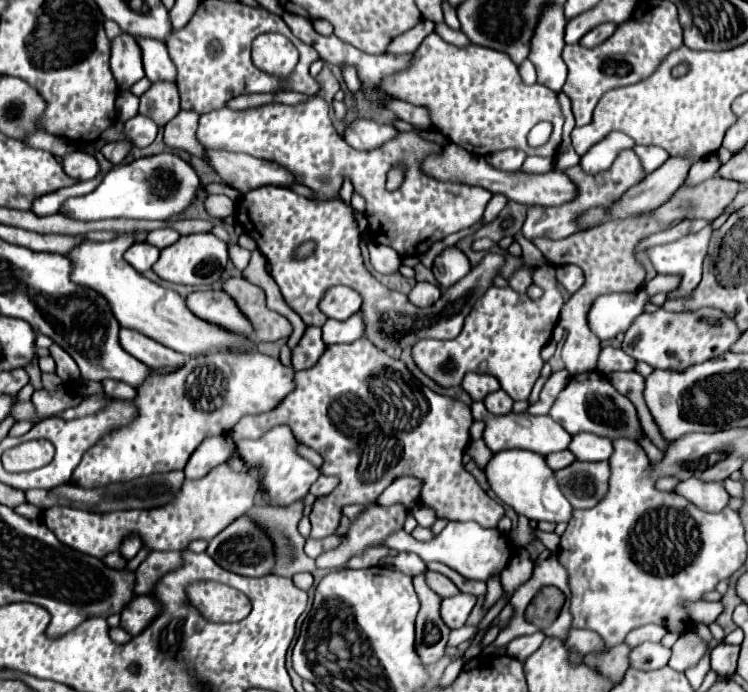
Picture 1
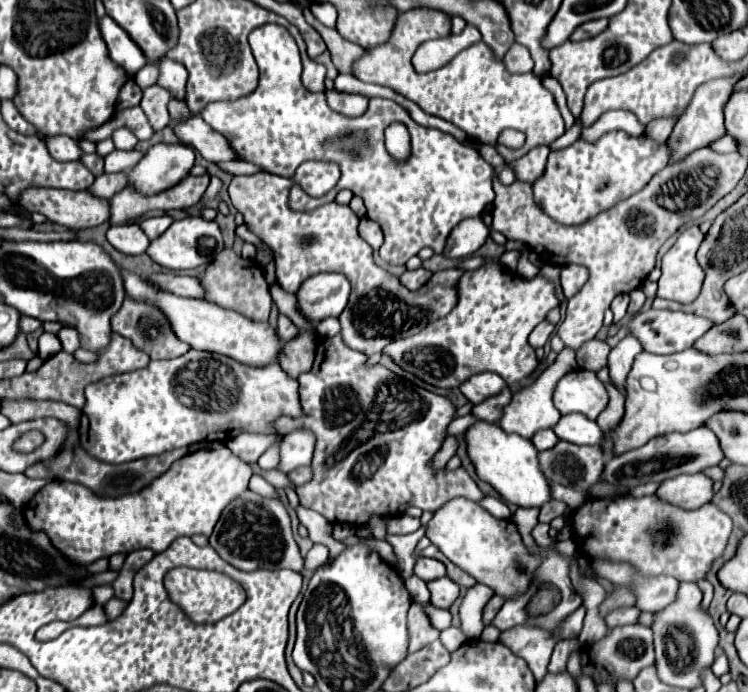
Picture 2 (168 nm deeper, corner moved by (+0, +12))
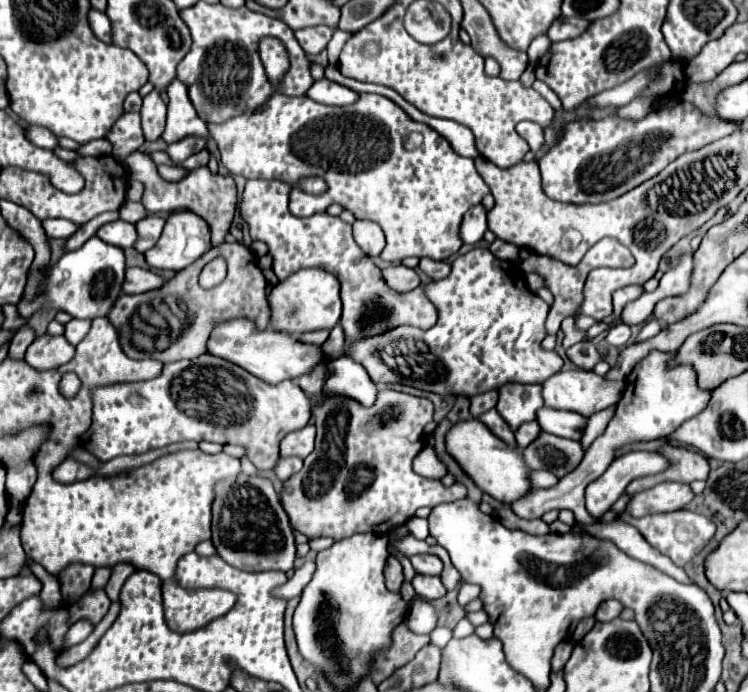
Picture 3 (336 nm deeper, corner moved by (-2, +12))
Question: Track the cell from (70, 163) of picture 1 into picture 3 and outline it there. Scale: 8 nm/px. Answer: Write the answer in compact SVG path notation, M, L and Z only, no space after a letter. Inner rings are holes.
M28 126L28 128L26 128L26 138L28 138L32 144L40 146L40 148L54 150L54 148L58 146L58 144L56 144L56 136L54 136L50 130L42 128L42 126Z

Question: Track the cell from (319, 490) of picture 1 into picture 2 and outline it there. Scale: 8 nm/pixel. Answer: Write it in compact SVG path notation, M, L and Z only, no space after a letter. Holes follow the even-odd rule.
M296 468L296 472L290 472L288 476L296 486L302 486L312 480L312 468Z

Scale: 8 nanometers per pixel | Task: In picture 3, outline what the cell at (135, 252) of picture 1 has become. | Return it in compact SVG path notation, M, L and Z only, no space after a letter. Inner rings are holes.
M116 220L116 222L104 224L96 232L96 236L100 240L104 240L106 244L112 244L112 246L118 246L118 248L132 248L134 240L138 238L134 224L124 222L124 220Z

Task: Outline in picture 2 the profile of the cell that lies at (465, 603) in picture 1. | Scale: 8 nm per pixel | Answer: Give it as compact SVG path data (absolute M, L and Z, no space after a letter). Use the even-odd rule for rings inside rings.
M444 576L442 580L430 582L428 590L430 590L430 602L436 608L444 608L444 610L448 610L454 604L454 600L460 596L460 586L448 576Z

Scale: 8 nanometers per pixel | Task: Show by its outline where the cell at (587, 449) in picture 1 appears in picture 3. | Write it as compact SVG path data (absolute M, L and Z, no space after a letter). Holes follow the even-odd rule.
M544 406L536 414L538 414L536 416L536 422L548 434L570 438L570 440L580 440L582 434L584 434L586 420L584 420L584 416L578 416L576 412L552 410L552 408L546 408Z

